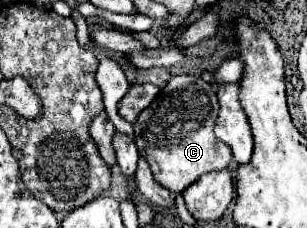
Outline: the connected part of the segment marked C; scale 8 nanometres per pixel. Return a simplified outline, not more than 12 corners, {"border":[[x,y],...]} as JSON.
{"border":[[172,77],[134,121],[154,179],[182,193],[226,169],[216,87]]}

